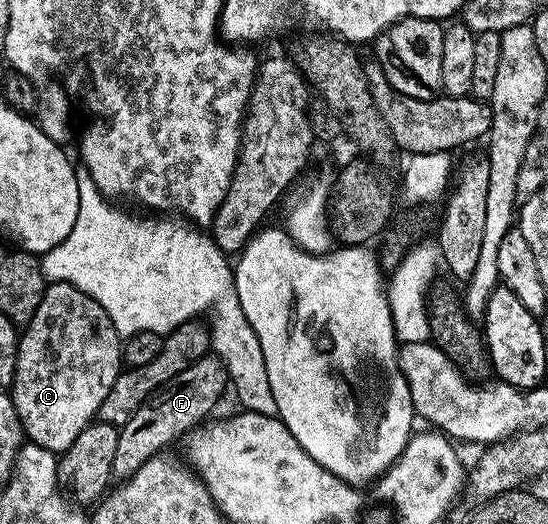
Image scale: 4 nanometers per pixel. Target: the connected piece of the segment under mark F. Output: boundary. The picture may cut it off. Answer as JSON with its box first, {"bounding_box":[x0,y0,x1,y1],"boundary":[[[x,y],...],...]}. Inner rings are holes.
{"bounding_box":[113,356,227,480],"boundary":[[[206,356],[195,360],[191,368],[183,368],[179,376],[167,380],[149,399],[127,420],[127,424],[117,431],[119,444],[115,448],[113,478],[124,480],[130,478],[147,460],[158,457],[173,441],[184,439],[210,417],[217,406],[221,393],[227,390],[225,365],[216,356]]]}

